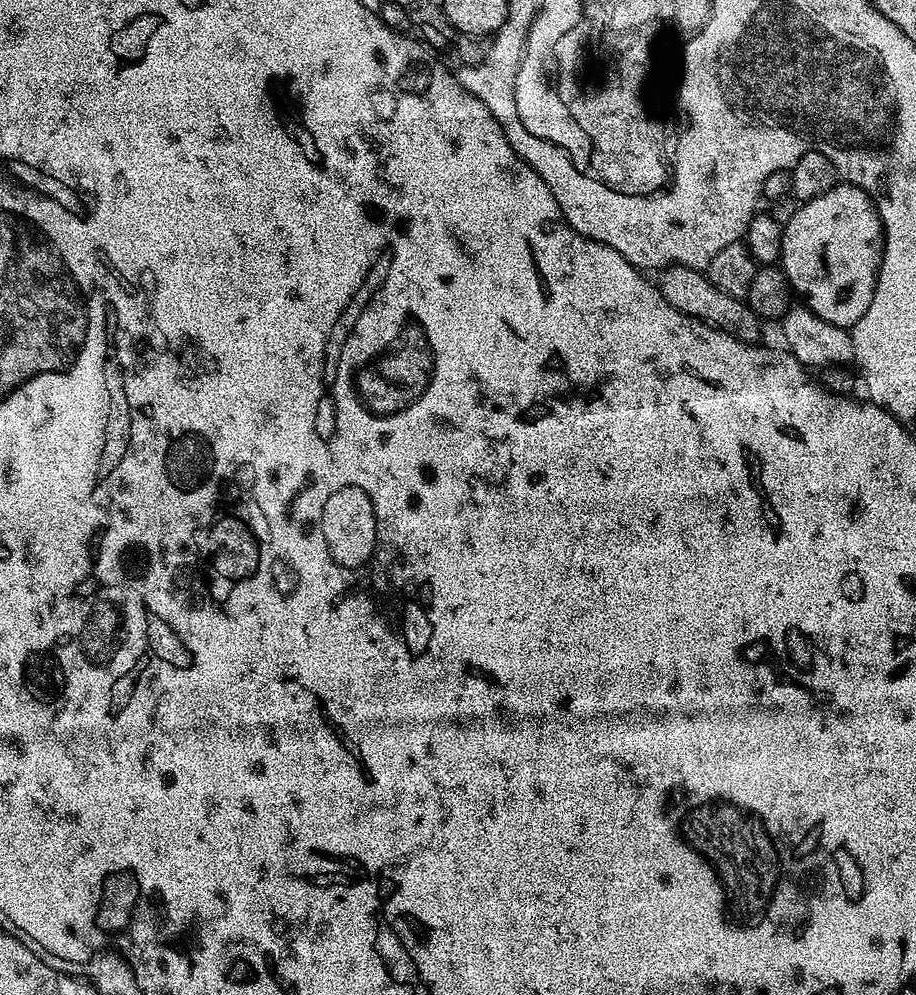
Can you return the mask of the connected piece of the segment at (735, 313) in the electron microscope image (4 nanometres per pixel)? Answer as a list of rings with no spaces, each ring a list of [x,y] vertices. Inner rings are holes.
[[[673,264],[659,273],[658,287],[662,298],[670,302],[679,312],[687,316],[693,316],[703,324],[711,324],[714,328],[720,328],[729,332],[731,336],[737,336],[748,344],[755,344],[761,339],[760,325],[762,320],[748,307],[741,297],[726,294],[714,282],[710,282],[707,275],[701,269],[687,268],[685,264]]]

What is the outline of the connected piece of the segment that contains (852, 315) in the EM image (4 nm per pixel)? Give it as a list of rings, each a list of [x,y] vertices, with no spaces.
[[[840,182],[828,192],[818,194],[799,205],[800,209],[782,224],[780,257],[778,265],[788,280],[788,287],[796,296],[800,295],[803,307],[818,318],[834,322],[834,326],[851,329],[852,325],[866,314],[876,289],[876,271],[880,268],[882,255],[878,245],[882,240],[880,215],[871,196],[861,188],[854,188],[847,182]]]

